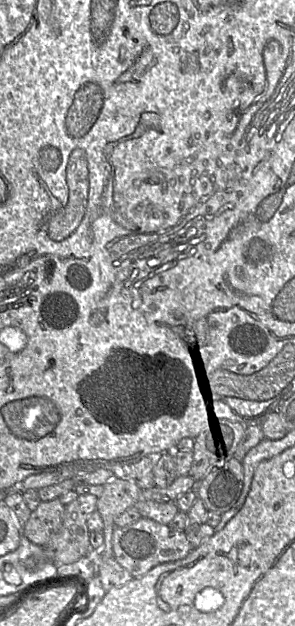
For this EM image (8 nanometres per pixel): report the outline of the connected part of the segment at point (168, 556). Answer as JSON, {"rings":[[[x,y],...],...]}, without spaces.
{"rings":[[[145,517],[128,526],[115,527],[112,548],[116,561],[134,578],[145,575],[159,564],[181,560],[193,550],[184,531],[173,530],[168,524],[161,524]]]}

